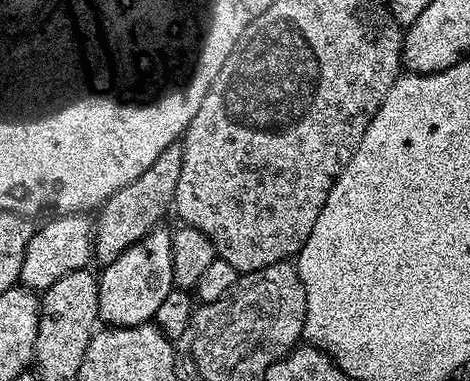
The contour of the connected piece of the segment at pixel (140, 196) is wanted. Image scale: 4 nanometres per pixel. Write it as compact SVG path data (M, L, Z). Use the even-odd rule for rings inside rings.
M180 143L166 147L166 151L162 151L158 159L154 159L154 163L150 163L150 167L146 167L146 171L138 175L138 179L134 179L134 183L126 183L126 187L114 191L114 195L110 195L110 199L100 206L100 218L97 216L94 221L92 251L95 260L100 260L101 266L118 259L122 251L126 251L135 241L142 239L163 222L160 220L173 204L178 179L182 175L183 150L184 146Z

